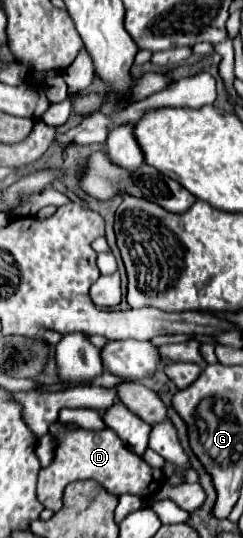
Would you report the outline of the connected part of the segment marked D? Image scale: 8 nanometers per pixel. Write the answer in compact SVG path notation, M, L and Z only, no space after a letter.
M52 422L50 424L50 434L56 440L56 448L54 448L54 458L50 462L50 466L42 468L38 472L38 484L36 484L36 492L38 492L38 500L44 504L44 508L50 510L60 510L62 506L62 492L66 488L66 484L74 482L74 480L96 480L100 482L100 486L114 494L114 496L122 496L122 494L134 494L140 498L150 498L152 494L156 494L156 490L164 484L164 474L158 468L150 468L140 456L132 454L132 450L128 450L118 434L114 430L84 430L84 428L66 428L60 422Z

